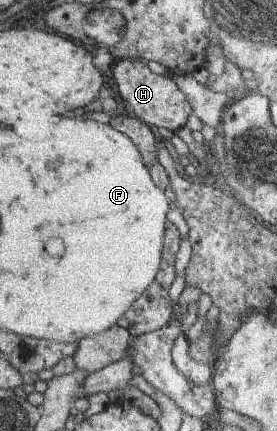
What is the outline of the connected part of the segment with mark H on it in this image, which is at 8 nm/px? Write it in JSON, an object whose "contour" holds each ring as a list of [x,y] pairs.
{"contour":[[[129,59],[118,60],[112,72],[115,90],[111,106],[127,111],[153,130],[164,128],[174,132],[187,124],[192,108],[171,76],[152,73],[143,61]]]}

